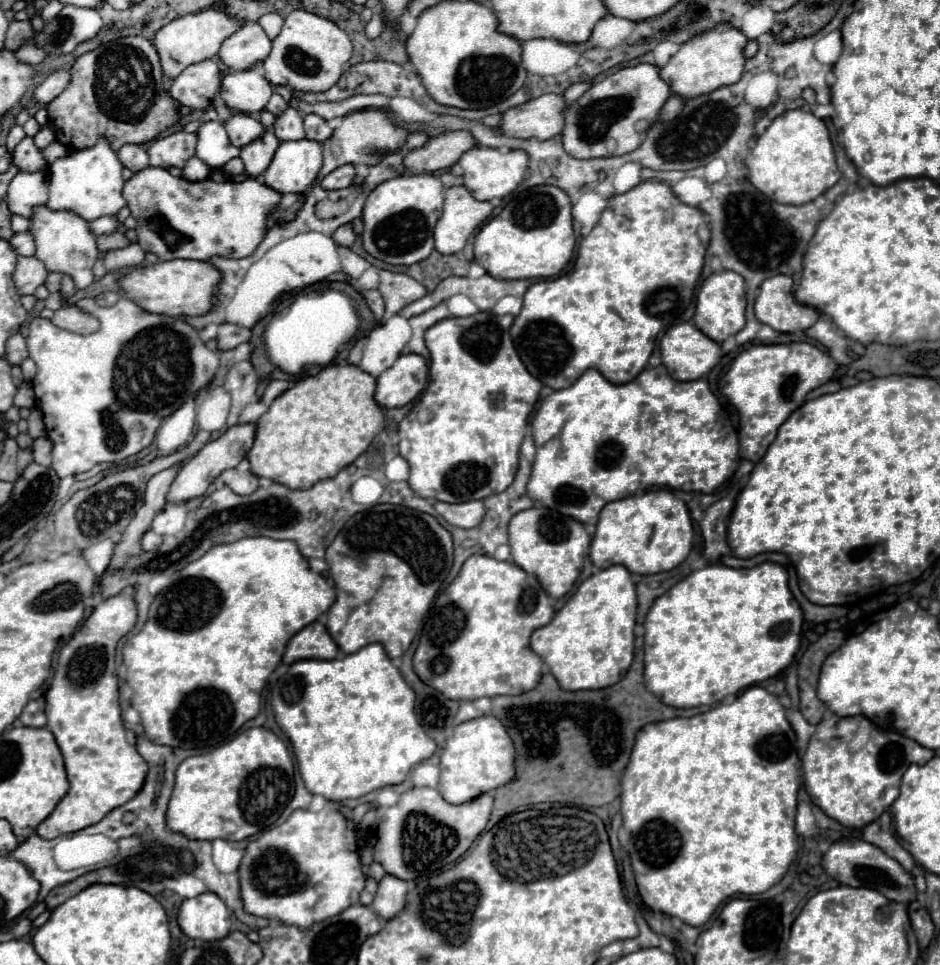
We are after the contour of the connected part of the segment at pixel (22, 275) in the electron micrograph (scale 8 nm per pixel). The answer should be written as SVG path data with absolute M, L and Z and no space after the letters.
M19 256L17 268L15 268L15 286L21 296L33 294L45 280L47 280L47 268L43 268L43 262L35 256Z

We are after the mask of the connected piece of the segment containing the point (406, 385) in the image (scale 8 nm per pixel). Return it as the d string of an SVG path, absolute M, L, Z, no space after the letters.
M401 354L391 368L377 378L375 400L385 408L405 406L426 388L429 366L419 354Z

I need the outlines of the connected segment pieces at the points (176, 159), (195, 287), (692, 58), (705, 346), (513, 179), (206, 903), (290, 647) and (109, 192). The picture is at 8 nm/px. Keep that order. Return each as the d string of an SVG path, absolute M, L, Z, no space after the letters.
M183 130L173 132L165 138L157 138L149 146L149 164L159 168L183 168L185 162L195 154L197 134L187 134Z
M169 260L157 264L145 264L119 278L119 288L129 300L135 300L143 310L165 316L201 316L215 304L217 284L221 272L207 262L199 260Z
M713 28L695 36L695 40L687 40L687 44L683 44L679 52L661 68L661 78L669 84L673 94L679 94L687 100L693 96L709 94L719 86L735 84L743 74L745 44L747 38L739 28Z
M681 322L677 326L671 326L661 336L659 348L661 348L661 360L663 360L669 376L675 380L697 380L697 378L705 376L707 372L711 372L711 368L715 368L723 356L721 346L715 340L711 340L709 336L705 336L703 332L699 332L691 322Z
M475 146L469 152L465 152L459 160L459 166L463 168L463 184L465 188L477 198L477 200L493 200L493 198L505 198L511 194L521 182L527 172L527 152L501 152L497 148L487 146Z
M213 892L183 900L177 922L181 930L193 940L221 940L231 930L229 910L223 900L219 900L219 896L215 896Z
M313 622L299 630L287 644L283 654L283 664L293 664L295 660L333 660L339 648L331 640L323 622Z
M99 138L95 146L75 150L69 156L49 164L47 208L71 210L83 216L87 222L97 220L101 216L115 216L125 206L125 198L121 196L125 180L121 172L123 172L123 164L119 162L117 152L111 148L107 140Z

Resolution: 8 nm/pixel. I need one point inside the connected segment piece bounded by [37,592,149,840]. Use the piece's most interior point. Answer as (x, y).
(82, 704)

